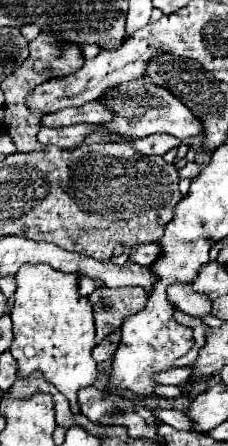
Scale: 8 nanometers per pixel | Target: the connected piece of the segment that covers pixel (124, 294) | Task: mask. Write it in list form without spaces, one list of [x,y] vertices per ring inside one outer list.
[[[103,287],[95,289],[95,293],[89,295],[89,301],[95,311],[97,339],[101,341],[105,335],[117,331],[125,317],[143,309],[147,293],[141,287]]]

